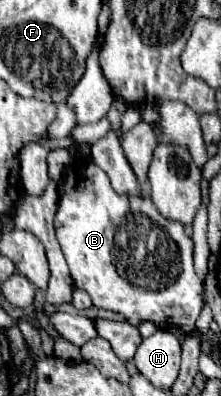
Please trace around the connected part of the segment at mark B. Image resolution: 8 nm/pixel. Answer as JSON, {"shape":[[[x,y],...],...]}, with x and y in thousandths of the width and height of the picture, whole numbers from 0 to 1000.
{"shape":[[[434,414],[317,424],[271,470],[244,576],[335,702],[335,722],[398,737],[425,773],[543,788],[606,823],[633,823],[633,813],[697,813],[724,828],[814,828],[833,838],[869,833],[914,783],[914,712],[878,687],[869,657],[878,616],[869,601],[833,586],[833,571],[742,551],[670,495],[624,500],[525,490],[480,434]]]}

